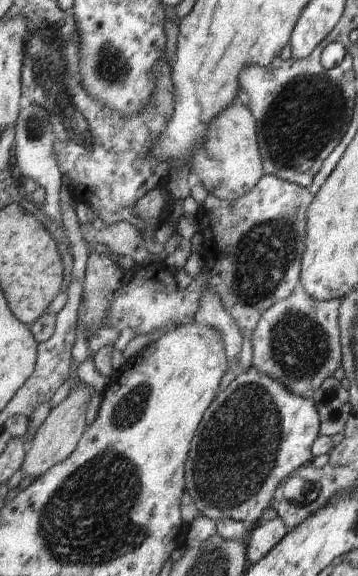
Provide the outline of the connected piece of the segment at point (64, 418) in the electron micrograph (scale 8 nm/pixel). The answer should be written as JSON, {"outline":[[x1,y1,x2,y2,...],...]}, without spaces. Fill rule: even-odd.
{"outline":[[84,383,80,384,73,388,68,395,65,395,56,407,51,408,49,415,36,431,31,448,24,455,21,470,25,477,38,478,42,473,47,472,50,467,73,453,81,434,88,427,86,409,93,392,90,386]]}

